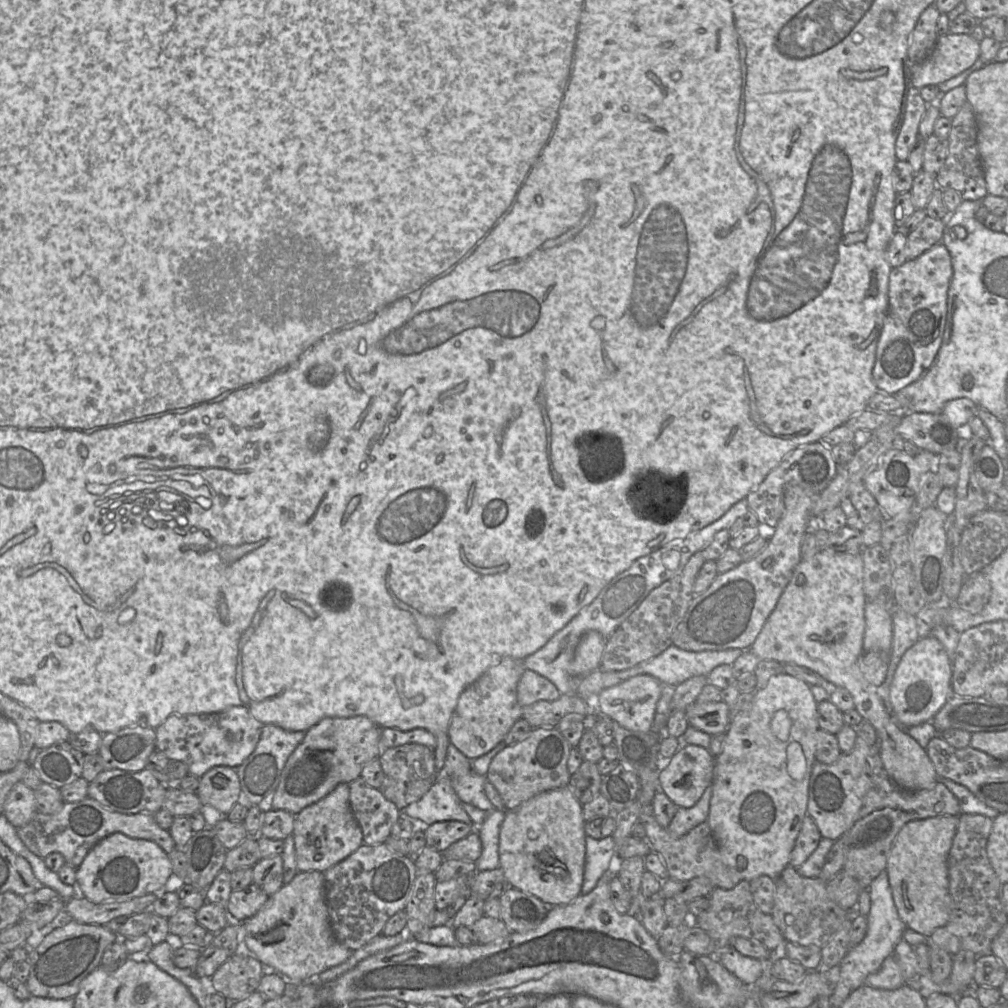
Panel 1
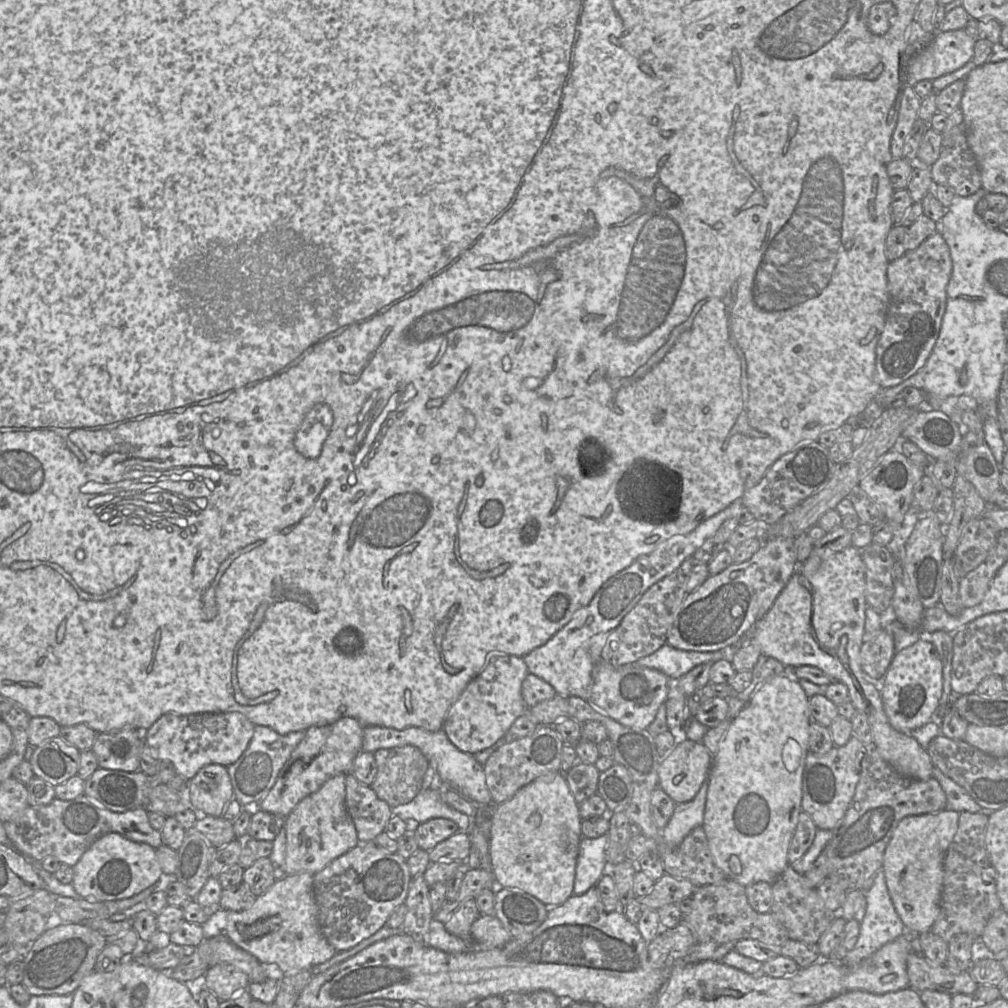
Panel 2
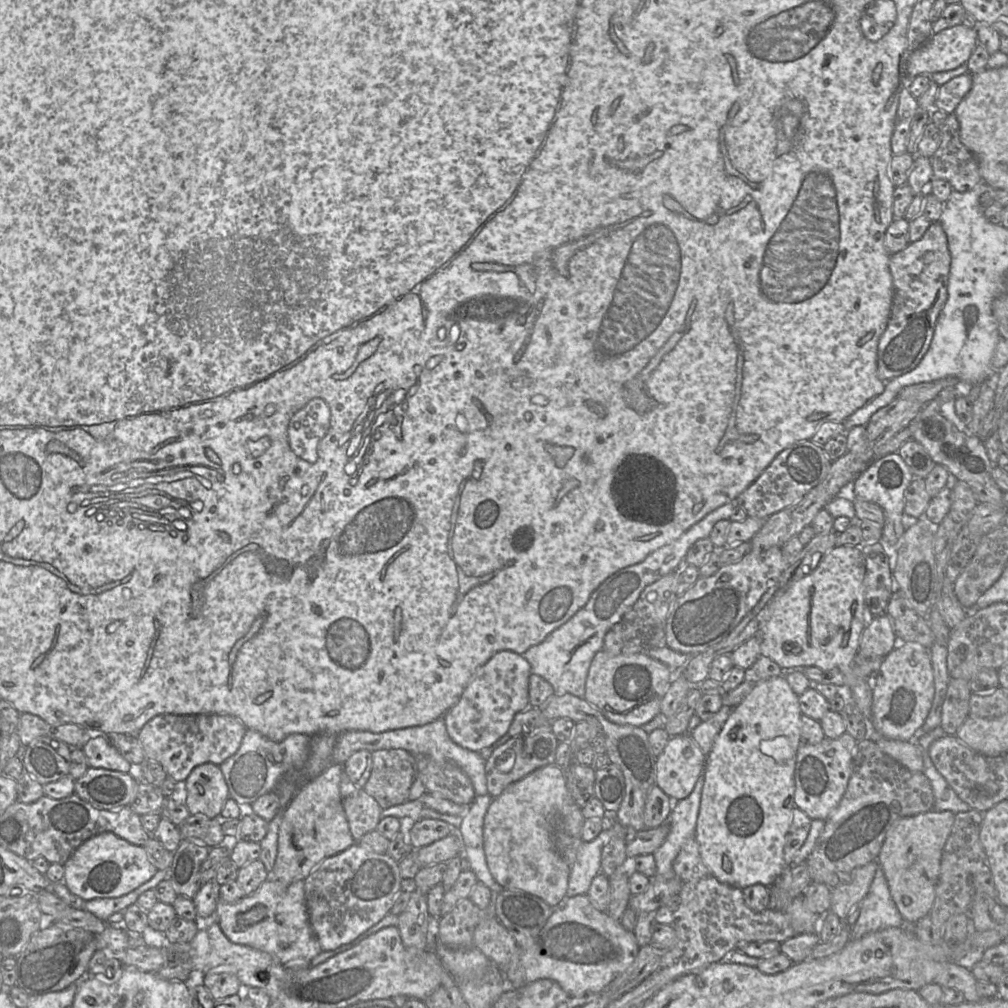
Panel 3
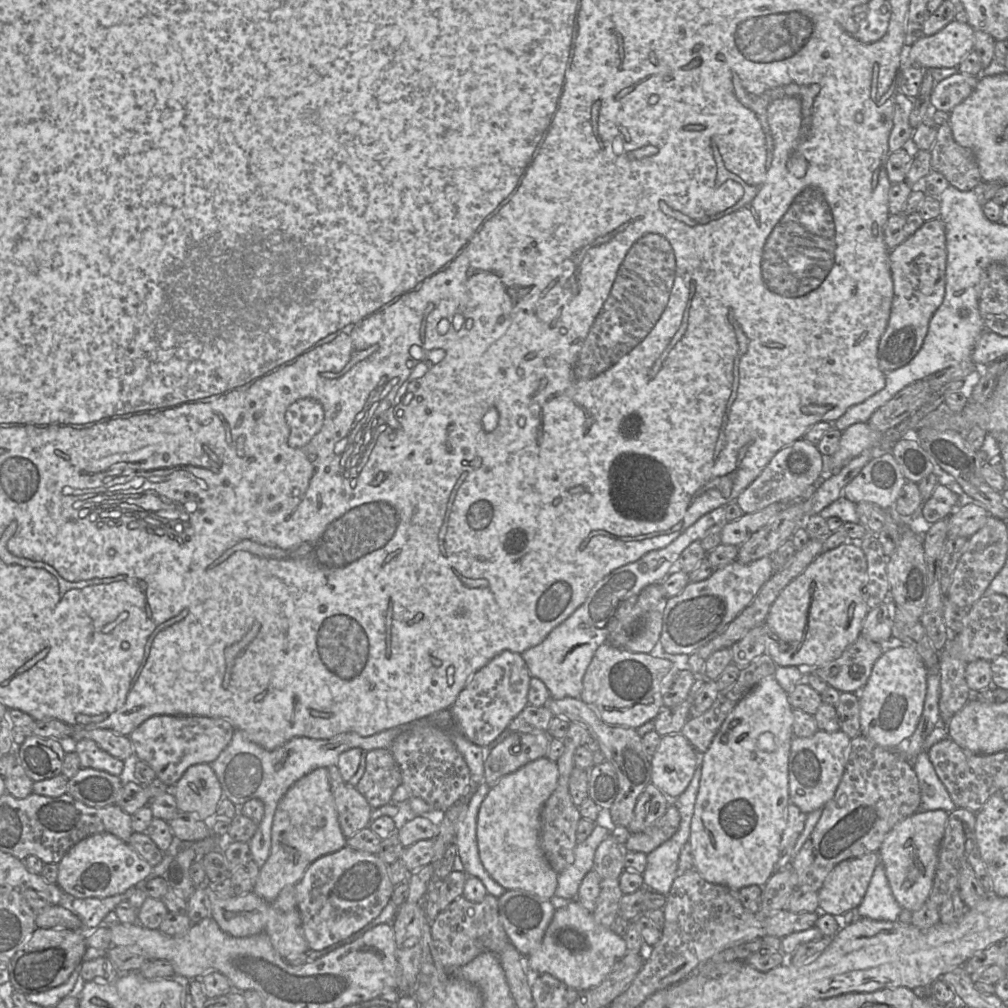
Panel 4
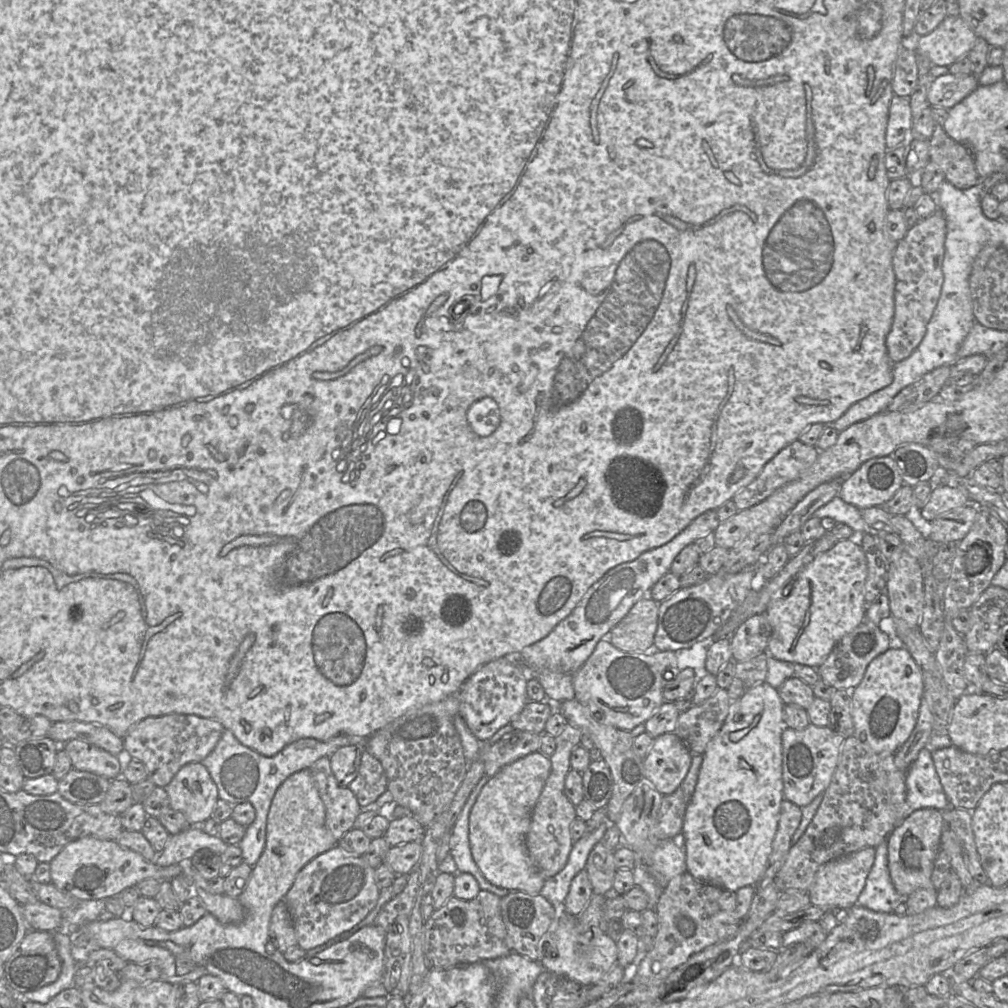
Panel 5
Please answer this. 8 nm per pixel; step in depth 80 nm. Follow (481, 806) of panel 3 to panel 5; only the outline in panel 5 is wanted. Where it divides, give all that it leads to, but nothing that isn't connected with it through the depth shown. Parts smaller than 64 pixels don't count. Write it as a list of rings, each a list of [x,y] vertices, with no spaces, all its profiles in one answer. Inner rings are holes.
[[[484,775],[469,795],[450,837],[450,855],[453,857],[459,872],[469,873],[475,877],[481,890],[489,891],[500,898],[510,893],[509,890],[491,884],[481,873],[475,863],[469,843],[469,815],[480,792],[491,777]]]

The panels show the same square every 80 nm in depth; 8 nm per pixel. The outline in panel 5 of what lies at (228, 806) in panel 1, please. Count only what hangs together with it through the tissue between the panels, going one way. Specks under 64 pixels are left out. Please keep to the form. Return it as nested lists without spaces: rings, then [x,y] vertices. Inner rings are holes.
[[[192,762],[183,766],[164,789],[169,796],[170,807],[182,812],[192,825],[201,825],[211,818],[219,800],[217,785],[201,762]]]

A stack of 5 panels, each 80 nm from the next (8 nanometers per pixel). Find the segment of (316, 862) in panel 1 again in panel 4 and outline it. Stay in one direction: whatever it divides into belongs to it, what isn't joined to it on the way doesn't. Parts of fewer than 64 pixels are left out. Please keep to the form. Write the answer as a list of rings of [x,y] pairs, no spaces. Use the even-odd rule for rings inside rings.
[[[327,767],[317,768],[297,780],[277,804],[272,830],[271,848],[253,887],[253,892],[271,902],[288,885],[299,882],[306,869],[318,858],[334,853],[347,844],[340,828],[331,792]]]

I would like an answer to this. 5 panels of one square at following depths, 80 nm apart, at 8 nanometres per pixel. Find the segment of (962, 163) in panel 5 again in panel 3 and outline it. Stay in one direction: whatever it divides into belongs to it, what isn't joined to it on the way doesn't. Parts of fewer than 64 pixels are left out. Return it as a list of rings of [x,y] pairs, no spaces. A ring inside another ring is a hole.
[[[954,112],[940,129],[939,147],[929,159],[933,178],[949,182],[957,192],[971,191],[982,181],[974,155],[961,142],[960,125]]]

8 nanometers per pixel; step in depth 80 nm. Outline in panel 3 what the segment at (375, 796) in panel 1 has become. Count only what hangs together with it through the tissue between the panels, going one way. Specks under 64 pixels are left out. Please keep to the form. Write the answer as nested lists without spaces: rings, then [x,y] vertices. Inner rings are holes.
[[[345,772],[340,779],[340,794],[351,834],[357,842],[364,834],[376,829],[382,819],[383,809],[363,788],[356,786]]]

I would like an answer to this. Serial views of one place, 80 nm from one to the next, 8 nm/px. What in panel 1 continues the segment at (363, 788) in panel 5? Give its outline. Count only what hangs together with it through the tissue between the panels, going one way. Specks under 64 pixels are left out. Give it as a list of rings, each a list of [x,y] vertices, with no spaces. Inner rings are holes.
[[[419,743],[388,748],[379,756],[384,779],[379,791],[400,810],[418,801],[437,780],[434,749]]]

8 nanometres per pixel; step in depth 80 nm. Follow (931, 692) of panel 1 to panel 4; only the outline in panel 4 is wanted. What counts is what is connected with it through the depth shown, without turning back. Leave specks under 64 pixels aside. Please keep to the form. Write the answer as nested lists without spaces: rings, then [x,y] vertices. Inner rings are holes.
[[[904,644],[884,652],[875,661],[866,684],[858,692],[861,735],[884,748],[901,748],[919,723],[927,676],[928,670],[913,647]]]

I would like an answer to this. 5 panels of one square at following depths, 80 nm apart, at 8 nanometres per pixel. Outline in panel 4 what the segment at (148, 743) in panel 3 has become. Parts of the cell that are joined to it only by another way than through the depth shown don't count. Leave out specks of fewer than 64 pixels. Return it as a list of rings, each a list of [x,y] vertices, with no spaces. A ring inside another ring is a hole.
[[[159,715],[148,718],[128,737],[135,756],[148,763],[159,780],[172,787],[190,766],[216,760],[234,732],[235,727],[223,718]]]

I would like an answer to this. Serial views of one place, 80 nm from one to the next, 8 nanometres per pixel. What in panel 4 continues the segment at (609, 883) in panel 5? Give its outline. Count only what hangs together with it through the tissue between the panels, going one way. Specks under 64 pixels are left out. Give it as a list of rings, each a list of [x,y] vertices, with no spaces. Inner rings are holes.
[[[612,836],[604,839],[596,849],[593,863],[600,880],[618,880],[625,870],[625,846],[618,843]]]

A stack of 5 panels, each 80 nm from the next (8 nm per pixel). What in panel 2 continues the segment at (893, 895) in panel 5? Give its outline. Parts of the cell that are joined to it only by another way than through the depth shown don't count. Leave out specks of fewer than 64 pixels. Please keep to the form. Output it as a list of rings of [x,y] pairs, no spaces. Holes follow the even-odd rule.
[[[883,870],[878,872],[872,886],[865,893],[865,896],[867,908],[865,916],[860,922],[861,926],[858,940],[854,948],[844,958],[844,963],[849,966],[854,966],[863,962],[885,944],[903,935],[909,937],[912,943],[915,942],[915,938],[919,935],[917,933],[906,931],[906,927],[898,915],[888,892],[886,877]]]

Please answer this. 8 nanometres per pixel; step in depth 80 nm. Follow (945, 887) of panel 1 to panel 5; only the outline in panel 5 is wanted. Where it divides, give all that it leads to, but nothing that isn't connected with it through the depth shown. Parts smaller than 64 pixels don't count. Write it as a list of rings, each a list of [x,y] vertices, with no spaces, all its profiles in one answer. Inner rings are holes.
[[[922,808],[906,817],[887,838],[890,876],[903,899],[919,888],[932,885],[931,875],[941,849],[943,824],[942,811],[935,808]]]

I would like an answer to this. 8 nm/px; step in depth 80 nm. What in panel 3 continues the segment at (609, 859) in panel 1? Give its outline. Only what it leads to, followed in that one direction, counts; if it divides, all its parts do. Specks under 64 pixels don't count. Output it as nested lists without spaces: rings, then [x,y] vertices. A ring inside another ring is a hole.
[[[603,829],[592,841],[582,841],[574,864],[570,867],[566,896],[584,895],[591,882],[601,872],[601,854],[603,847],[610,840],[610,831]]]

